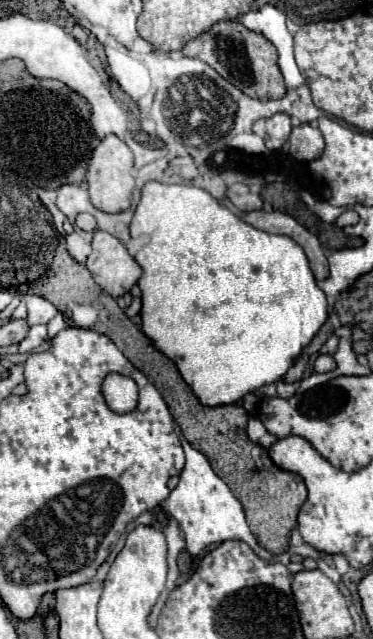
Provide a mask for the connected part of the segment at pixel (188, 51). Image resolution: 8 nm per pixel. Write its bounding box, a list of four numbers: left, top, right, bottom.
[182,21,286,99]

